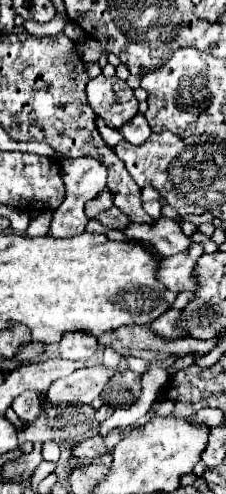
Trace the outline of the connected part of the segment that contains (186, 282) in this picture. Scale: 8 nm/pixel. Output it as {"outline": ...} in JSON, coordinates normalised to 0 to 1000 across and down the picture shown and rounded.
{"outline":[[[850,494],[823,510],[726,522],[690,551],[690,563],[761,591],[850,591],[867,583],[850,547],[858,547],[876,518],[894,518],[894,514],[903,514],[894,498]]]}

